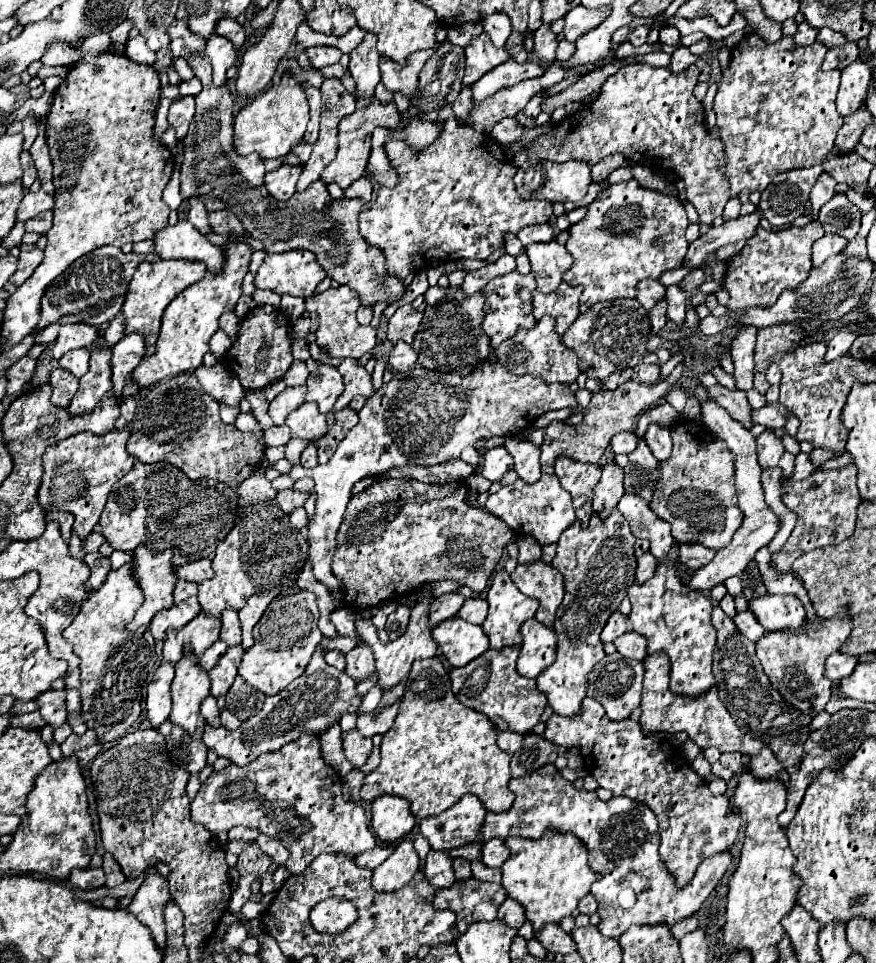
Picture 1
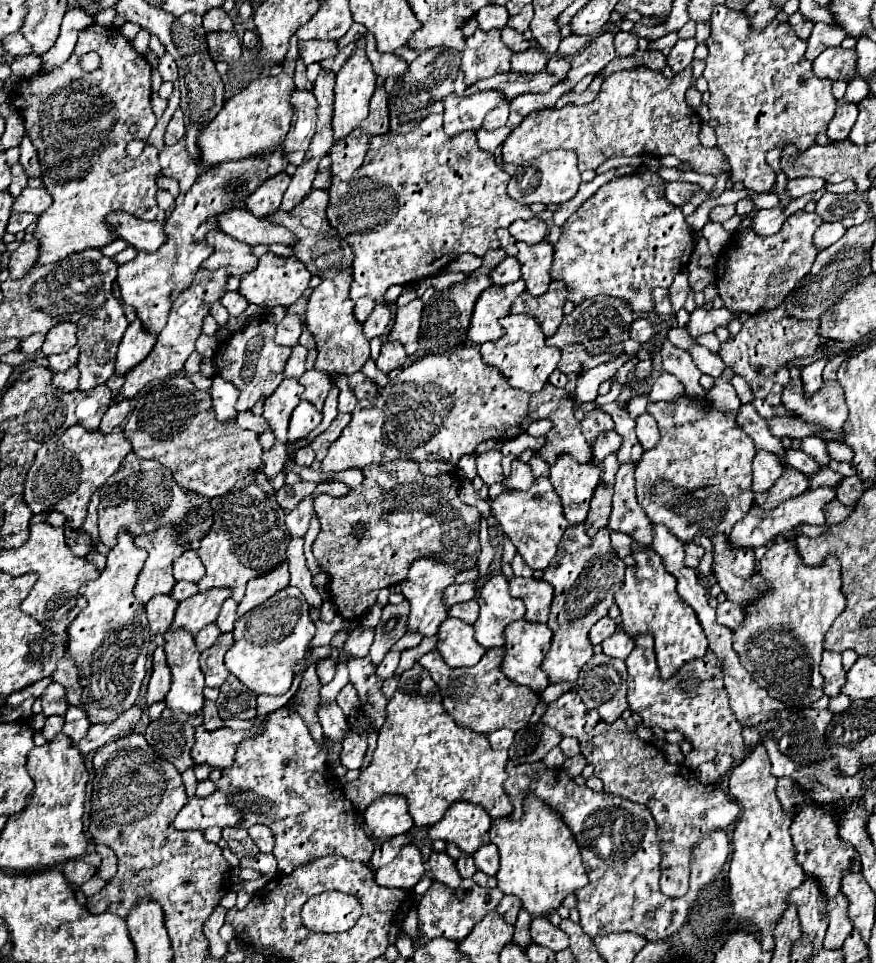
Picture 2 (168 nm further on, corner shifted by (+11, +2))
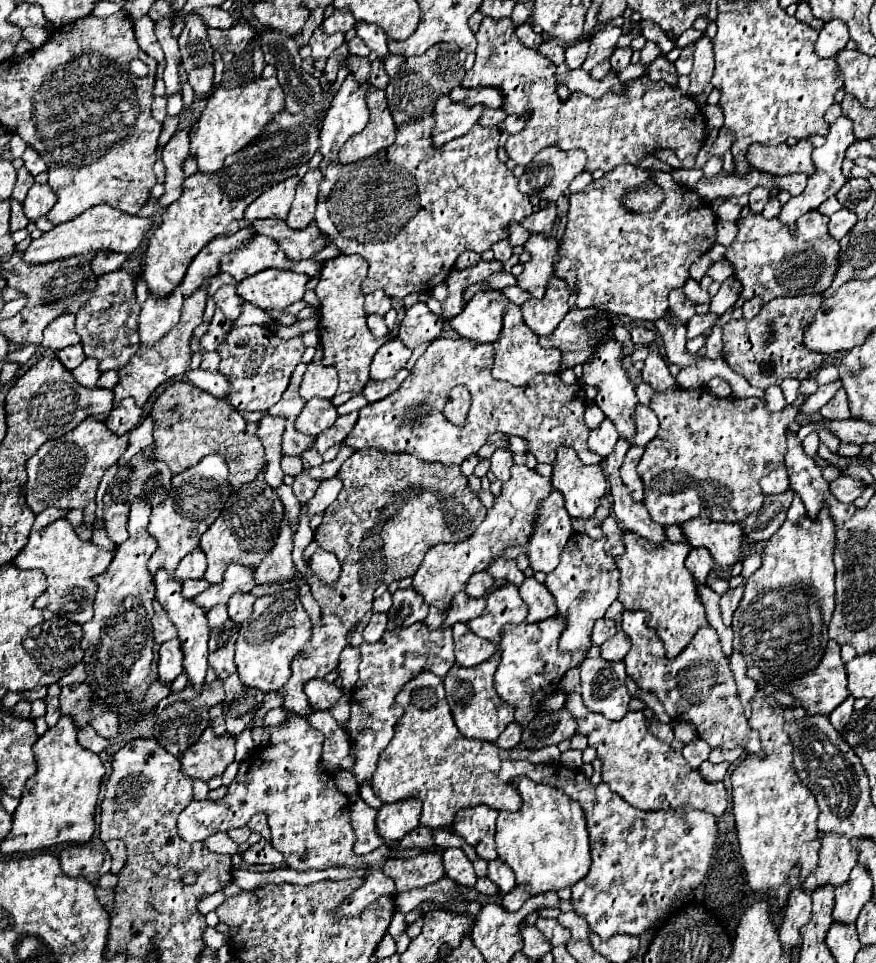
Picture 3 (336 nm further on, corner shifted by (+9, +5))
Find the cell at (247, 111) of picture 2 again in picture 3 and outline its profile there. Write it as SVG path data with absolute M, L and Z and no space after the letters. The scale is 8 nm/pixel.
M214 52L213 58L215 69L213 96L209 98L195 128L189 132L191 156L197 160L197 168L207 174L221 170L225 158L239 152L243 146L247 146L263 130L263 126L285 106L285 96L283 96L283 90L275 76L259 78L259 80L253 80L253 82L233 88L233 90L225 90L220 87L224 71L222 54Z

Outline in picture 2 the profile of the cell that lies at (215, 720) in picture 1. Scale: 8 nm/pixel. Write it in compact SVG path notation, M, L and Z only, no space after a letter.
M205 701L205 707L203 707L203 727L213 731L213 729L219 729L223 725L221 717L217 715L217 709L215 709L215 703L213 701Z

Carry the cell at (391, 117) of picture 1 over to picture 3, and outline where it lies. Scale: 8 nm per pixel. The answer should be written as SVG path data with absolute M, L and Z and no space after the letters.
M369 86L367 106L371 112L369 124L363 132L355 134L353 138L349 138L349 142L345 142L345 146L339 152L341 164L351 164L371 154L377 154L379 150L385 150L389 148L389 144L395 142L395 122L387 108L385 92L375 86Z

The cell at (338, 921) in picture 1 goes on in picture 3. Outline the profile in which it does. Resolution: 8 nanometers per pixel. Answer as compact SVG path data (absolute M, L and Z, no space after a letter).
M291 716L287 722L269 728L269 732L271 742L265 748L259 748L251 760L241 762L239 774L223 800L193 800L181 812L177 822L179 836L185 842L205 842L211 834L241 828L251 816L265 812L269 816L273 846L283 854L287 864L313 864L313 860L331 860L331 852L341 852L341 864L365 864L363 868L371 870L365 884L339 906L341 916L357 916L377 898L393 896L393 880L381 870L389 846L381 846L367 856L353 854L355 834L349 824L349 800L337 790L333 776L319 768L323 734L299 716Z

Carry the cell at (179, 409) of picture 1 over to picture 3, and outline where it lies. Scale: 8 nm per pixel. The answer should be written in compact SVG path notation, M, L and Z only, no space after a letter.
M175 382L153 404L151 416L155 420L155 456L167 462L173 474L195 466L207 454L223 454L231 470L229 482L233 488L257 478L263 468L263 446L257 436L245 432L243 416L233 410L225 400L215 398L191 382Z

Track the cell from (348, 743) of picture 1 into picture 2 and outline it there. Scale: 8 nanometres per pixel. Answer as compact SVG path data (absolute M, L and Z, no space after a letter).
M335 701L329 705L319 705L319 723L323 725L325 737L335 743L343 743L351 731L347 715L339 709Z

